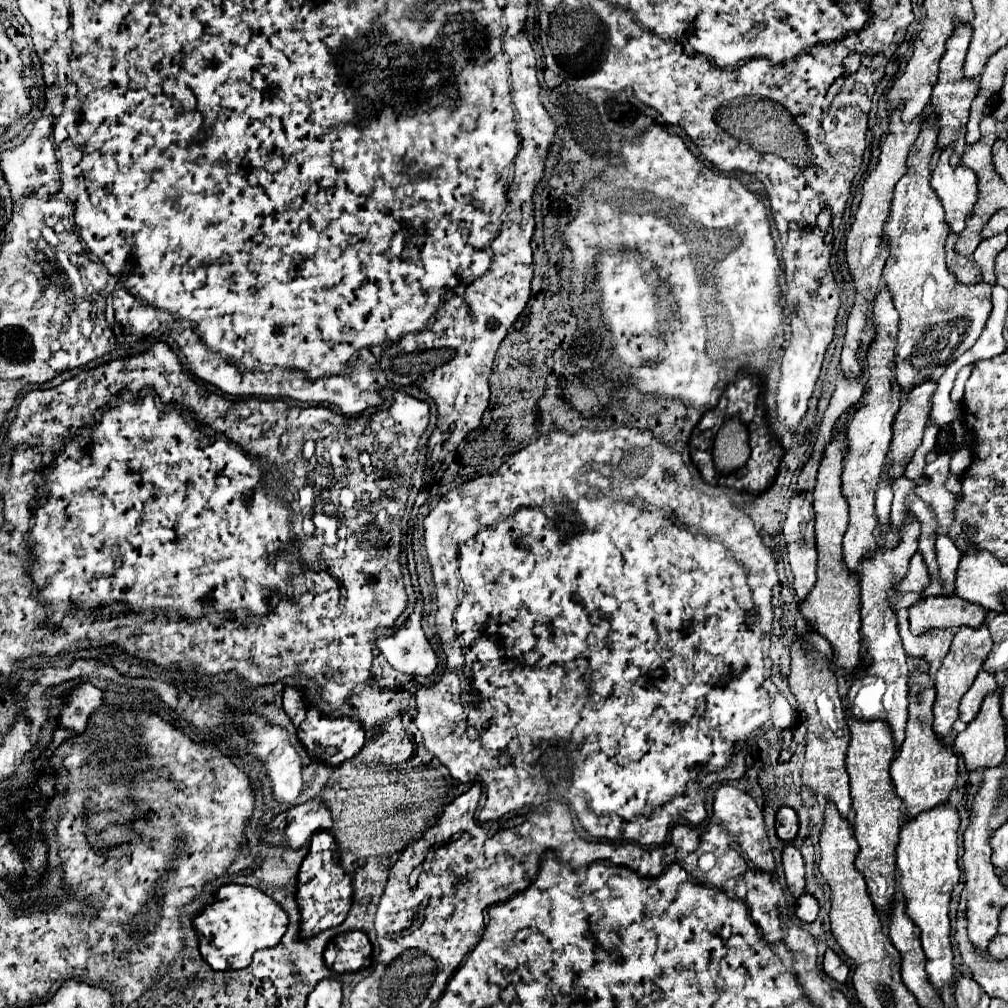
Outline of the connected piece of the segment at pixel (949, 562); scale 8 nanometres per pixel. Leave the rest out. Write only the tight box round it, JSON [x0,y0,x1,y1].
[937,535,961,593]

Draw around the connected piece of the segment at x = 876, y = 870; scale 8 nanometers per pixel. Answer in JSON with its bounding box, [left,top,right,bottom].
[845,720,903,911]

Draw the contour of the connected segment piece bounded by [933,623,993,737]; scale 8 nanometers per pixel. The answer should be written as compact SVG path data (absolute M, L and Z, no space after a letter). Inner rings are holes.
M983 623L981 627L961 627L955 637L953 637L953 645L947 653L947 657L943 659L943 665L939 667L939 671L935 673L935 689L937 689L937 699L933 703L933 729L937 731L939 737L945 737L951 729L951 725L957 719L957 709L959 703L965 695L965 691L969 691L969 687L973 685L977 673L983 669L983 661L987 659L987 653L991 653L993 641L991 641L991 633L987 629L987 623Z

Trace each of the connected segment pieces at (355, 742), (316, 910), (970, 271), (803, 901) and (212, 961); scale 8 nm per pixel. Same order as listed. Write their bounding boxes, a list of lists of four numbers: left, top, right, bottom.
[[299,709,365,765],[297,831,353,937],[945,235,981,285],[795,893,819,923],[193,883,287,971]]

